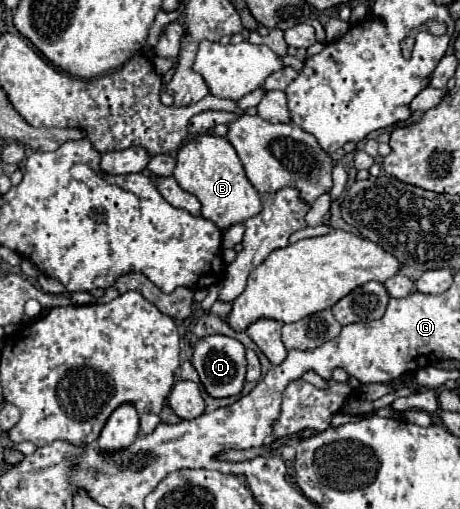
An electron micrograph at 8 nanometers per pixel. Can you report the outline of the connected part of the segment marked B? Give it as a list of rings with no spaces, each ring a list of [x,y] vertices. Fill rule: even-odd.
[[[204,133],[186,141],[176,155],[174,179],[184,191],[198,197],[202,203],[202,217],[210,219],[220,229],[242,223],[262,209],[260,193],[248,181],[244,167],[226,137]]]

